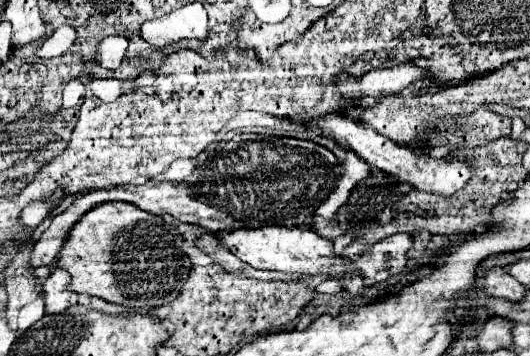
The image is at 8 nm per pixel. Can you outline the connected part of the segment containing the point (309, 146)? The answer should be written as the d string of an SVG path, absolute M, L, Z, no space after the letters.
M242 133L242 135L232 135L230 141L218 143L218 149L224 147L224 155L214 155L206 159L202 165L198 165L184 181L174 183L174 181L146 181L144 185L124 185L124 187L114 187L114 189L94 189L84 193L82 197L76 197L74 203L54 215L50 219L50 227L46 227L40 235L40 239L34 245L32 251L32 267L42 267L42 265L54 265L60 253L60 247L64 245L64 239L68 237L68 231L72 229L72 223L84 211L90 211L92 207L108 201L126 201L142 211L154 213L154 215L172 215L174 219L182 223L194 223L204 227L210 233L222 231L226 227L264 227L264 225L282 225L282 227L302 227L308 223L308 217L316 211L316 207L328 197L330 181L334 181L334 171L338 171L338 161L332 151L328 151L322 145L316 145L314 141L302 141L302 139L290 139L290 137L266 137L258 133Z

